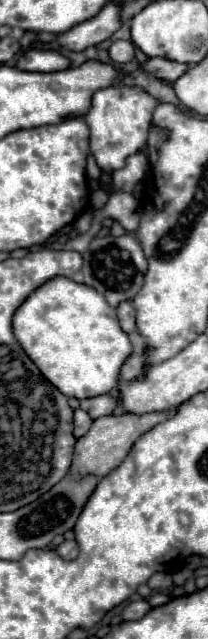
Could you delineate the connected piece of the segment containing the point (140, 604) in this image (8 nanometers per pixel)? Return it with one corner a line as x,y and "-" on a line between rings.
146,600
130,602
130,604
122,610
122,620
140,620
148,610
150,610
150,604
148,604

